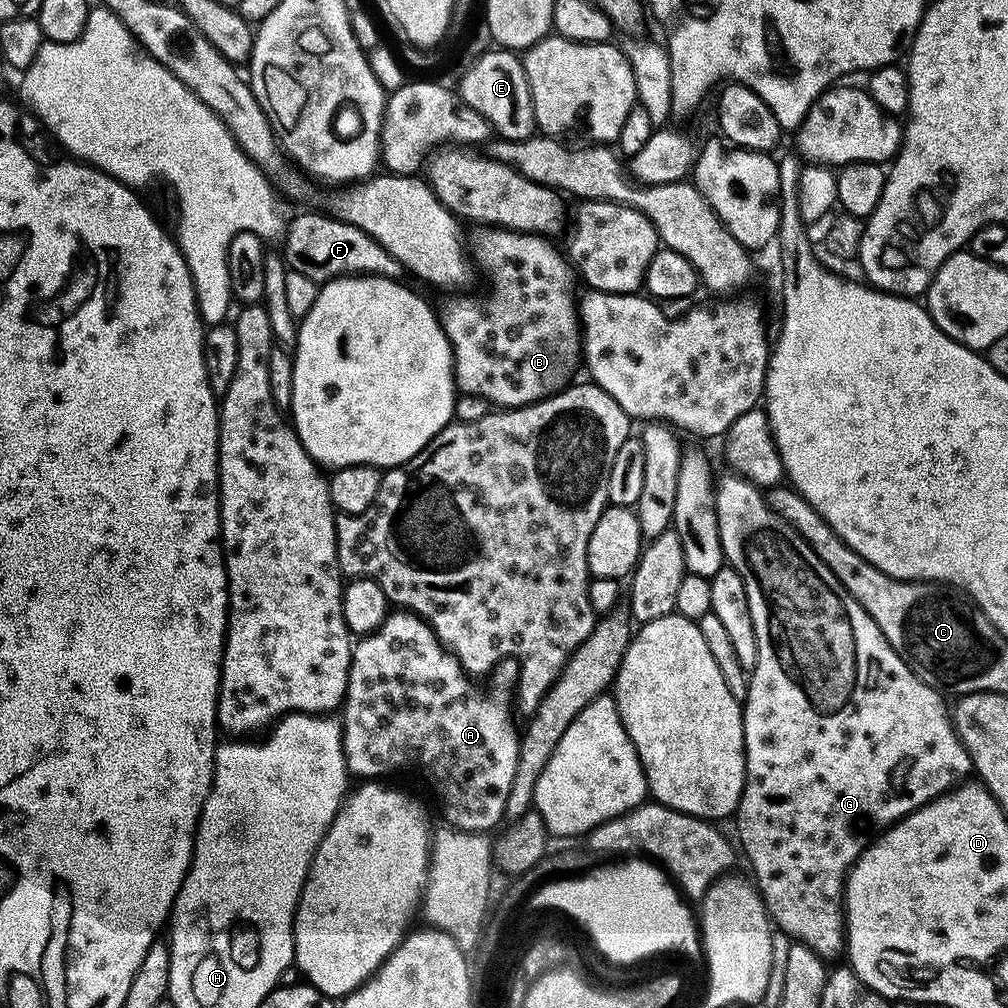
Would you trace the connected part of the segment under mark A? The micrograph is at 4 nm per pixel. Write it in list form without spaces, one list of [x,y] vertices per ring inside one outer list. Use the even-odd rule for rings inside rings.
[[[403,610],[389,611],[388,617],[369,636],[359,637],[355,641],[352,650],[352,664],[348,675],[348,693],[344,696],[342,705],[342,746],[344,747],[344,760],[348,764],[348,771],[353,777],[364,776],[365,781],[372,782],[377,778],[388,778],[391,772],[400,772],[404,767],[417,768],[422,775],[428,779],[430,787],[436,791],[436,796],[440,799],[440,808],[444,811],[444,816],[449,820],[453,829],[461,832],[479,832],[481,834],[491,833],[491,828],[499,820],[505,819],[506,798],[510,794],[510,782],[514,782],[514,769],[518,766],[518,750],[520,749],[520,732],[518,726],[512,721],[512,712],[508,709],[510,704],[509,693],[513,691],[515,679],[518,675],[517,669],[512,666],[500,666],[491,673],[490,681],[496,689],[493,696],[483,696],[480,692],[472,692],[470,677],[464,668],[456,661],[456,657],[441,644],[440,639],[432,632],[429,624],[421,620],[413,612]]]

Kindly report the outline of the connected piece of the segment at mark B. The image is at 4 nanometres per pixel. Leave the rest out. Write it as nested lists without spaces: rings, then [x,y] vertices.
[[[476,226],[472,229],[472,240],[470,236],[470,256],[474,261],[475,267],[484,272],[488,272],[488,297],[485,300],[471,300],[468,294],[456,294],[453,300],[445,302],[438,308],[440,324],[444,327],[446,338],[452,347],[452,372],[456,375],[457,389],[466,396],[481,396],[488,401],[489,405],[495,406],[500,410],[510,408],[521,408],[527,404],[536,404],[546,396],[551,396],[557,390],[563,389],[565,385],[573,379],[572,371],[576,368],[576,360],[582,356],[582,341],[580,338],[580,317],[578,315],[578,291],[572,283],[577,283],[578,276],[568,257],[563,251],[555,248],[551,239],[542,235],[532,235],[530,232],[516,232],[509,228],[493,226]]]

